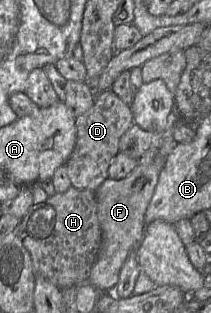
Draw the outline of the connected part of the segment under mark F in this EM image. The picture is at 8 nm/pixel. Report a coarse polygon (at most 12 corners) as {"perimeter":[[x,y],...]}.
{"perimeter":[[170,124],[150,165],[94,191],[102,241],[88,281],[114,292],[137,250],[159,174]]}

